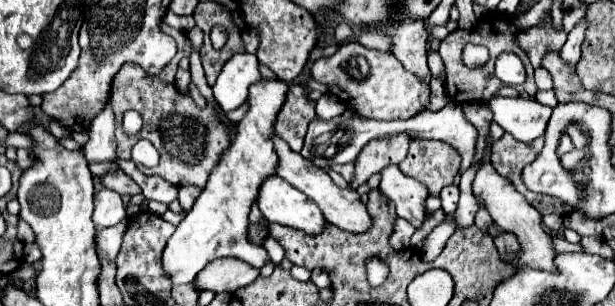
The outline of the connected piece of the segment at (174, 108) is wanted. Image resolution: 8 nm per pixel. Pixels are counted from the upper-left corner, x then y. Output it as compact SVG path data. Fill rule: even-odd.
M162 22L160 28L178 42L178 54L172 58L172 62L156 76L146 74L136 64L124 64L122 70L116 74L116 78L112 82L110 102L112 102L112 112L116 116L118 158L120 160L130 160L130 150L136 144L136 140L146 138L160 152L160 164L156 168L144 168L142 170L144 174L162 176L164 180L168 180L174 186L198 186L198 188L204 188L214 164L218 164L218 156L222 156L224 148L230 146L228 144L228 134L226 134L226 128L218 122L218 116L216 116L212 106L206 106L204 110L200 110L200 108L196 108L192 98L178 94L178 90L174 86L174 74L176 74L178 62L182 58L190 56L192 44L190 44L190 40L188 40L188 36L184 32L174 30L166 22ZM126 110L138 110L142 114L142 118L144 118L144 126L134 138L126 138L122 134L120 120L122 120L122 114Z

